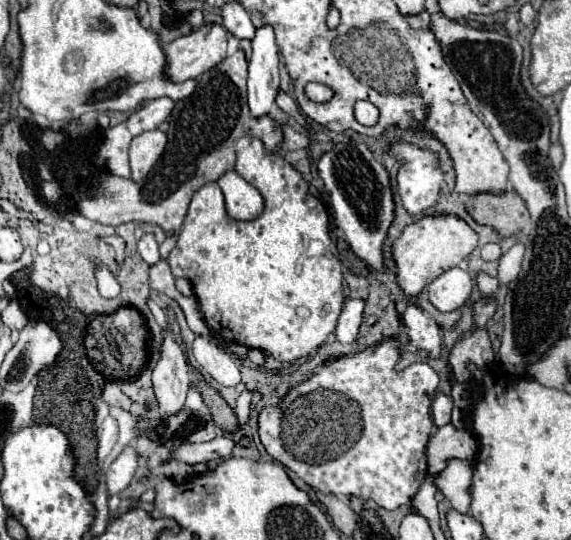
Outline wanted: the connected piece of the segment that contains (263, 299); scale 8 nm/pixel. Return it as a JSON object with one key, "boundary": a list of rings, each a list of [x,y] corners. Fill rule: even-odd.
{"boundary":[[[241,137],[235,143],[235,151],[235,171],[261,191],[265,199],[263,213],[253,221],[235,221],[225,213],[223,193],[219,185],[203,185],[191,199],[181,233],[173,251],[169,253],[167,263],[175,277],[187,277],[193,283],[199,307],[209,329],[215,335],[251,349],[261,349],[277,361],[295,361],[309,357],[321,343],[325,343],[327,335],[335,331],[345,299],[343,265],[337,259],[337,249],[329,239],[327,209],[309,195],[309,185],[305,183],[301,173],[279,153],[265,153],[263,143],[257,137]],[[315,241],[319,247],[325,247],[323,255],[309,253],[309,245]]]}

